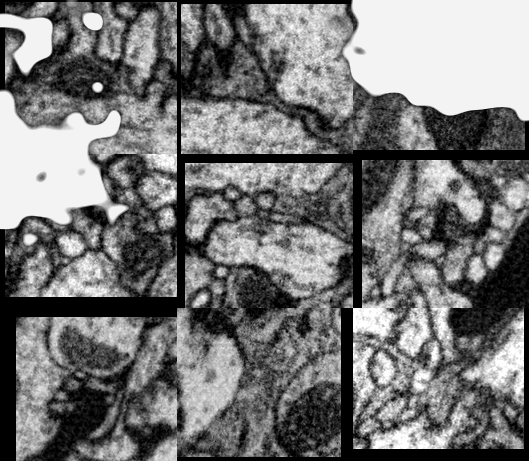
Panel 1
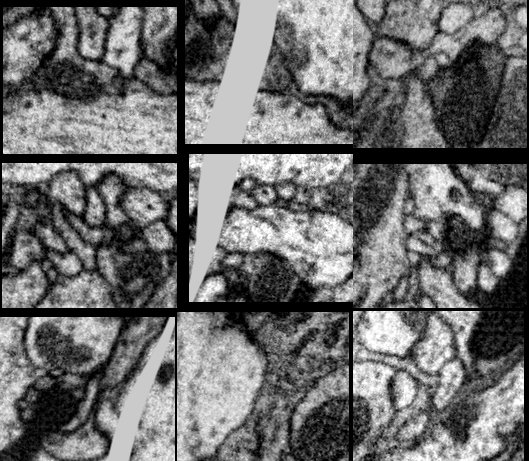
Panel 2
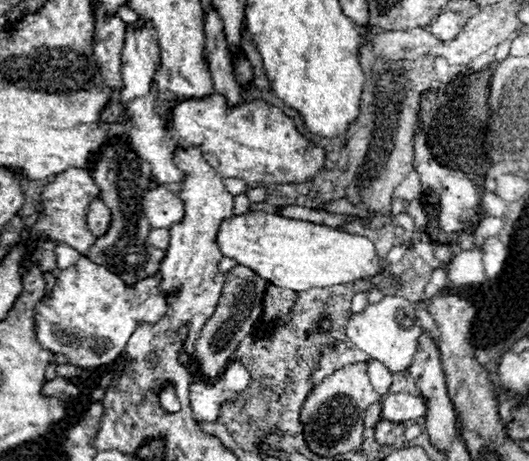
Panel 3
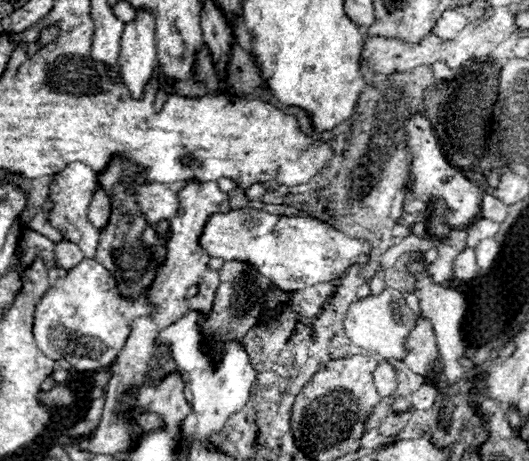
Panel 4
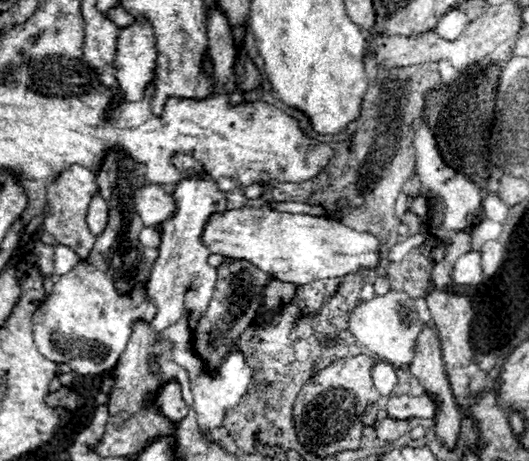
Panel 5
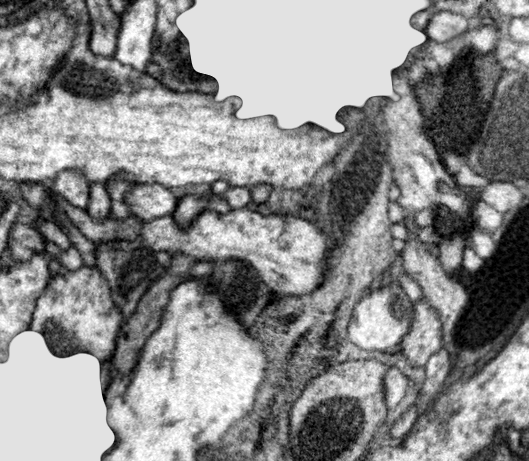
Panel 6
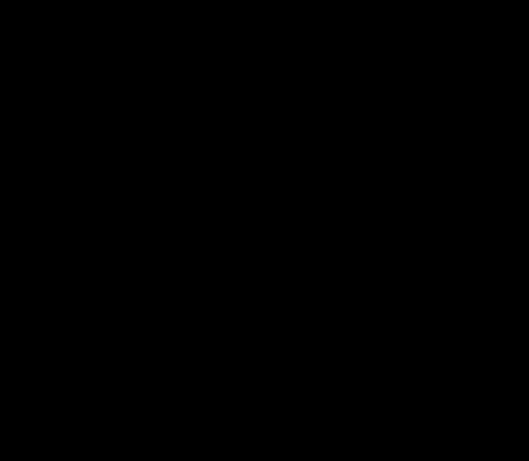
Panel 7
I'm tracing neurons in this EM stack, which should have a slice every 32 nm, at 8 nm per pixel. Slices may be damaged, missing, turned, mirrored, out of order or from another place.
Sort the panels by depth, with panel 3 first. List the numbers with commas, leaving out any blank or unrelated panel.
3, 5, 4, 1, 2, 6

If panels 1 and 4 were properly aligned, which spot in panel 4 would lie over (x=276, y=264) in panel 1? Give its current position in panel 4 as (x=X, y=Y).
(x=268, y=255)

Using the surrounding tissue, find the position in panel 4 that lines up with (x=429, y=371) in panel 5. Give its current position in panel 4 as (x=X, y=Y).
(x=425, y=367)

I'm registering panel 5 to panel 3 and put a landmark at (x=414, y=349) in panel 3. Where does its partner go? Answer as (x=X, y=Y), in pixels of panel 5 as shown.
(x=417, y=349)

